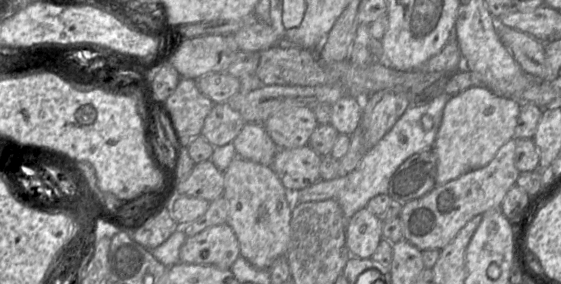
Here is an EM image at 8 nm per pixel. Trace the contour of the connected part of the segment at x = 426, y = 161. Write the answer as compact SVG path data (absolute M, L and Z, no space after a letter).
M425 150L407 158L394 172L388 195L402 203L420 198L435 186L437 159L432 150Z

